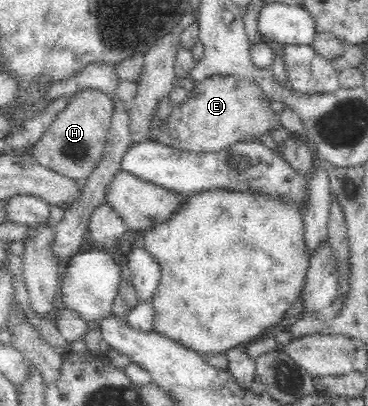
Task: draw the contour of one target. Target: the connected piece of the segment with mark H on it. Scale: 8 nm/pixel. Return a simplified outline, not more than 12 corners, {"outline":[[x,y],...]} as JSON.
{"outline":[[79,90],[29,152],[85,180],[103,160],[113,97]]}

